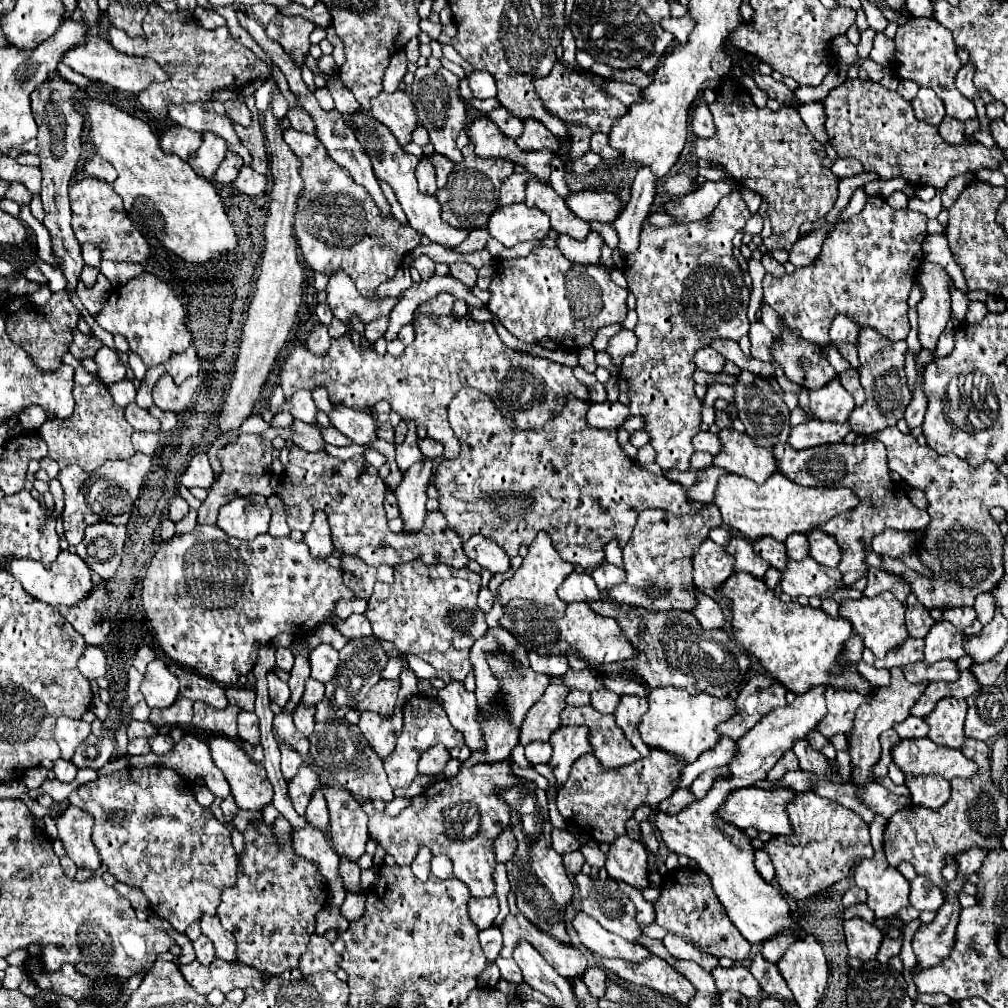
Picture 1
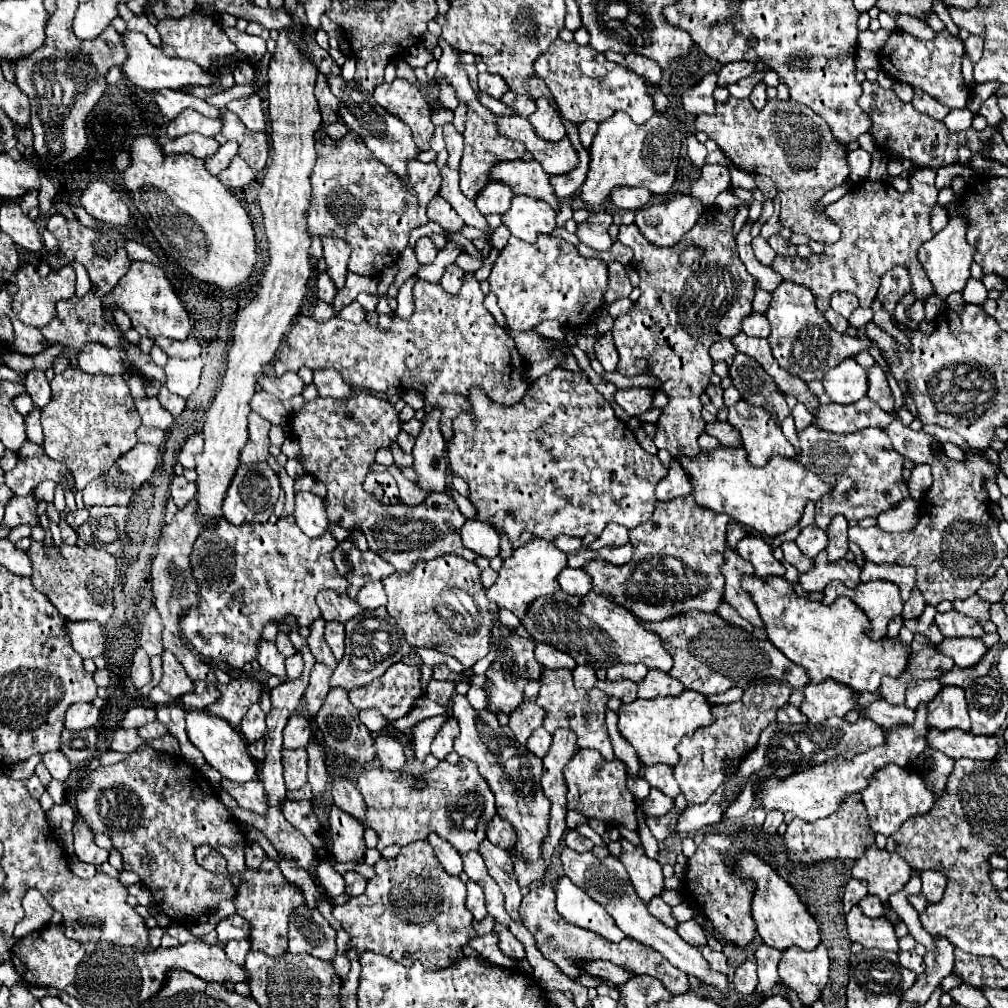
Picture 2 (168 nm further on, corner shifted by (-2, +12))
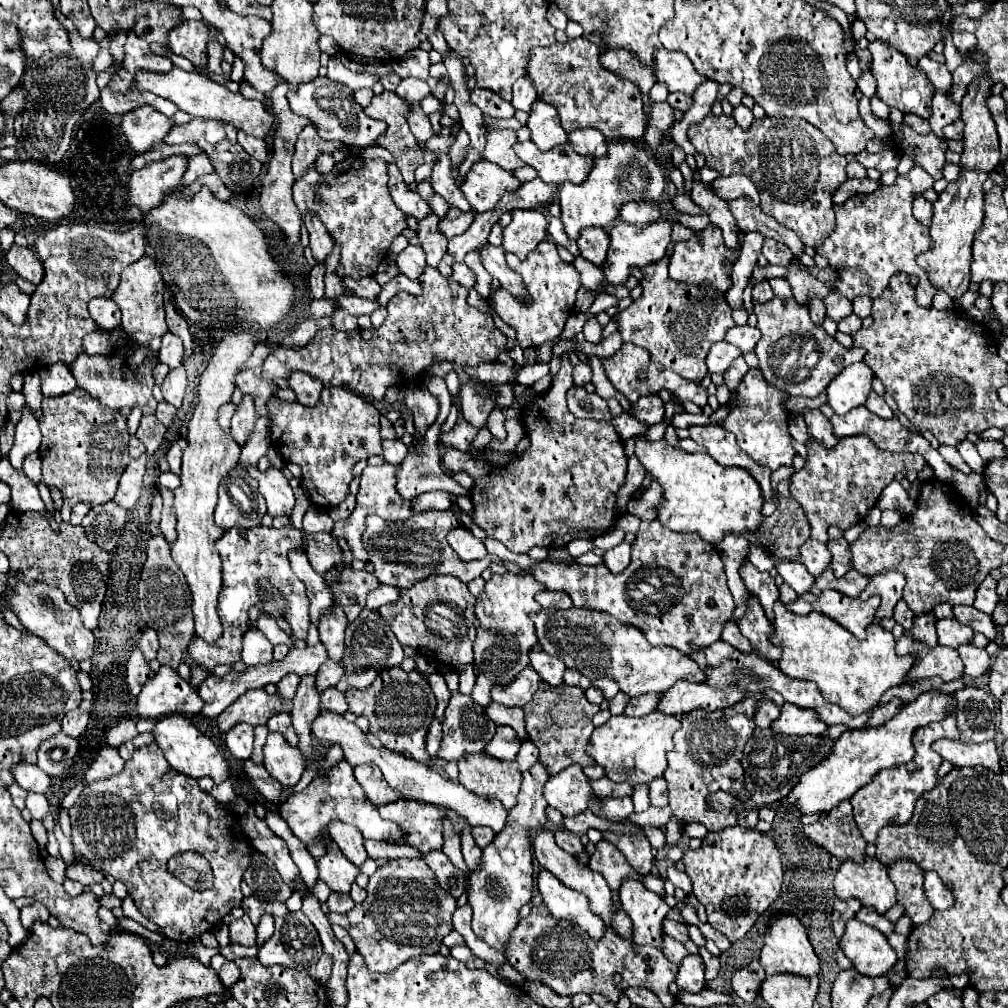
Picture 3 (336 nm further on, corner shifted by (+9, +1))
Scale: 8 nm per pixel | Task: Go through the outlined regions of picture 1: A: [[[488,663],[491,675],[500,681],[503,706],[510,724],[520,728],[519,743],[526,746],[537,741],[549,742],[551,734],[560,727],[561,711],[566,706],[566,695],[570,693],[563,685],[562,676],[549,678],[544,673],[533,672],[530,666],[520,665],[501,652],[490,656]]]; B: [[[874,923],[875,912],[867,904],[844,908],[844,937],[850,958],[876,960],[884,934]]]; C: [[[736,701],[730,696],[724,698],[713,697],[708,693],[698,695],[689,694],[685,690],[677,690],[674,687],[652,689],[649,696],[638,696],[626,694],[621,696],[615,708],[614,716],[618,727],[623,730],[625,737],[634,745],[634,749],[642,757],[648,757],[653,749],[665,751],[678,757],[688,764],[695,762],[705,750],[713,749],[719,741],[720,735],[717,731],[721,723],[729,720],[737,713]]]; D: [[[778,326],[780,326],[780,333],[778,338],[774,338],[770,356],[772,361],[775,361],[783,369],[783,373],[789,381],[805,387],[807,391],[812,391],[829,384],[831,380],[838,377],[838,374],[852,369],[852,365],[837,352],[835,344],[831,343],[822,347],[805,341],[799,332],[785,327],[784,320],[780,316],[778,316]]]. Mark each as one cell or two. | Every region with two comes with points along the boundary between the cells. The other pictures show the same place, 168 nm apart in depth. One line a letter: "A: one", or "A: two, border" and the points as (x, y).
A: two, border (550, 678), (540, 697), (524, 715), (520, 727)
B: two, border (844, 920), (853, 916), (859, 916), (872, 924)
C: two, border (648, 696), (648, 708), (636, 726), (641, 740), (652, 749)
D: two, border (823, 347), (821, 349), (825, 353), (827, 360), (838, 373)

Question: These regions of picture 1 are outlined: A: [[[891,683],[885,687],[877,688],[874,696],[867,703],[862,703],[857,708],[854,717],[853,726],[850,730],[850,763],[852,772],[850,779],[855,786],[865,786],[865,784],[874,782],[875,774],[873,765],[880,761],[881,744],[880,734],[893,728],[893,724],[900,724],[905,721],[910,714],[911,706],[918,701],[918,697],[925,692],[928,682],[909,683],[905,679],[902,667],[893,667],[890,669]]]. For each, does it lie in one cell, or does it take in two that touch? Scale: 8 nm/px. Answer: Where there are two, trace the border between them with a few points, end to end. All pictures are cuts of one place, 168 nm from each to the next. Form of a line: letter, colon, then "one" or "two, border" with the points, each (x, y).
A: one

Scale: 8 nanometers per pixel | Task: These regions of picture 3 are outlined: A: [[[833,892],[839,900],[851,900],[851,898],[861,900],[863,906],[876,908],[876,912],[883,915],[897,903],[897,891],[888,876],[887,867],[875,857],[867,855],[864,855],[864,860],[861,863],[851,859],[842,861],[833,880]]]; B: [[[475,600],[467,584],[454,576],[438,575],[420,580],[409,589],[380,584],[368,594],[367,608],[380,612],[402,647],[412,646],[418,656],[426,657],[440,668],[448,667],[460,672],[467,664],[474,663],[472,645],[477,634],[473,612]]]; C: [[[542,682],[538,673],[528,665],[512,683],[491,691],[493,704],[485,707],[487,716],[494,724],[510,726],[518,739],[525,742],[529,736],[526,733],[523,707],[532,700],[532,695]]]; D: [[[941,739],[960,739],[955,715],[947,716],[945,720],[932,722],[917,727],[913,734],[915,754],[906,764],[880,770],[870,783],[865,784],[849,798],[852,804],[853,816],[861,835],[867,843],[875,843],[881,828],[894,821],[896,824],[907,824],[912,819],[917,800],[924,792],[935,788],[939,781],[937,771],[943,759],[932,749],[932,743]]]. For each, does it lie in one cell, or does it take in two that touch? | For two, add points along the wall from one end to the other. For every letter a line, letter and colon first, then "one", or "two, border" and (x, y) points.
A: one
B: two, border (401, 589), (400, 595), (395, 601), (385, 603), (378, 610)
C: two, border (493, 702), (495, 701), (506, 706), (522, 707)
D: one

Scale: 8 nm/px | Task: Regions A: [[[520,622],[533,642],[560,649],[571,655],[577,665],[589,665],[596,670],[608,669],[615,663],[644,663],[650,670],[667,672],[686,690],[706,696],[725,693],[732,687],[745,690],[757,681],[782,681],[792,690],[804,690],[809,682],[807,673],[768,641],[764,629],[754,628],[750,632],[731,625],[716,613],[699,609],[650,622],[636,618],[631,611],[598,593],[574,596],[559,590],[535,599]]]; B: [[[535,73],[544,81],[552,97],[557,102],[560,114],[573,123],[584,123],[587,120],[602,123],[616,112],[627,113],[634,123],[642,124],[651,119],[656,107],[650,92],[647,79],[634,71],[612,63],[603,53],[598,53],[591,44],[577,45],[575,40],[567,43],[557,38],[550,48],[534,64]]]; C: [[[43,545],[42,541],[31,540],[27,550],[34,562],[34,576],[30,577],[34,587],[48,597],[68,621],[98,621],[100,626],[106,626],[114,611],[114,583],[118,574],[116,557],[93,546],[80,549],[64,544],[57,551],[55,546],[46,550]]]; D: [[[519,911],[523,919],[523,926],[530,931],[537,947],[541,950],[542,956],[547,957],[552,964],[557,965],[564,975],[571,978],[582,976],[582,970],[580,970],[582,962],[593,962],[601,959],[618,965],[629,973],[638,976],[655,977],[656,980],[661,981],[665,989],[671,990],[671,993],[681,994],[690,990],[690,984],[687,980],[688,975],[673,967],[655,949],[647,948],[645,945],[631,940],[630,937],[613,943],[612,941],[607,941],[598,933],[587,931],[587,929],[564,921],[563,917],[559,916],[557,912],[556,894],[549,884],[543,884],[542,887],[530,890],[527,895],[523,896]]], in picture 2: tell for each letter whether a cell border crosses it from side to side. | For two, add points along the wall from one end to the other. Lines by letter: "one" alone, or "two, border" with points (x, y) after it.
A: two, border (637, 618), (644, 628), (659, 638), (668, 652), (672, 661), (668, 672)
B: one
C: one
D: one

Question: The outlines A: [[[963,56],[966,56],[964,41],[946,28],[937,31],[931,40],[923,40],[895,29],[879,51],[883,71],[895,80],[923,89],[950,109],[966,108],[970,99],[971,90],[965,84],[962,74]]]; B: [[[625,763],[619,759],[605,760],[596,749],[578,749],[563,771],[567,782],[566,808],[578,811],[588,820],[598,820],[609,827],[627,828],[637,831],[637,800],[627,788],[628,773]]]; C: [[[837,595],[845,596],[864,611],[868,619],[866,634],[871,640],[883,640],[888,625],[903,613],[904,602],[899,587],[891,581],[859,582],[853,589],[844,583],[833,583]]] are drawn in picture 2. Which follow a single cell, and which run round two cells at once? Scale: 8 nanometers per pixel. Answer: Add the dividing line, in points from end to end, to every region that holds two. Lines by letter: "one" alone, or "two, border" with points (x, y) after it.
A: one
B: one
C: one

